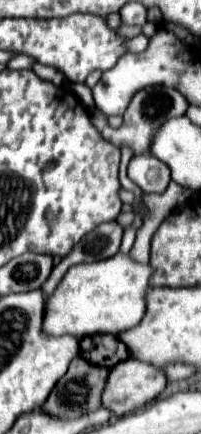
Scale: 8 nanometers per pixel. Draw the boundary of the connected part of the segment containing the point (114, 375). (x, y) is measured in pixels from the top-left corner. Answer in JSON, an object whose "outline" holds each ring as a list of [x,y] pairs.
{"outline":[[[127,359],[111,369],[103,387],[101,405],[111,411],[113,417],[123,417],[153,401],[165,389],[165,385],[165,373],[161,373],[157,367]]]}

